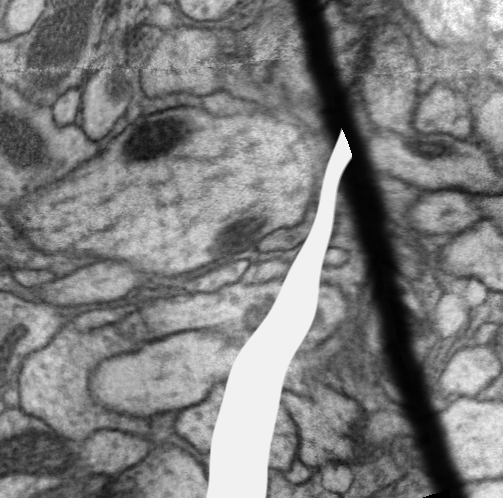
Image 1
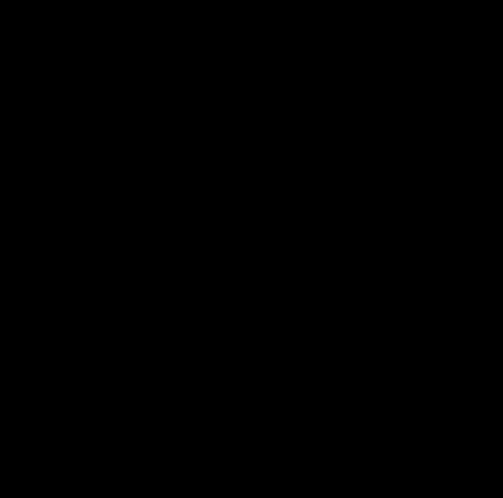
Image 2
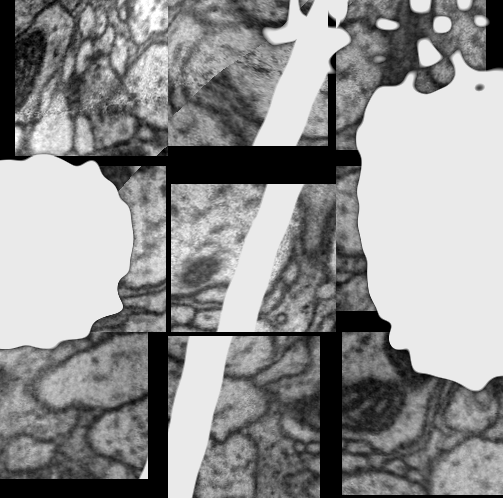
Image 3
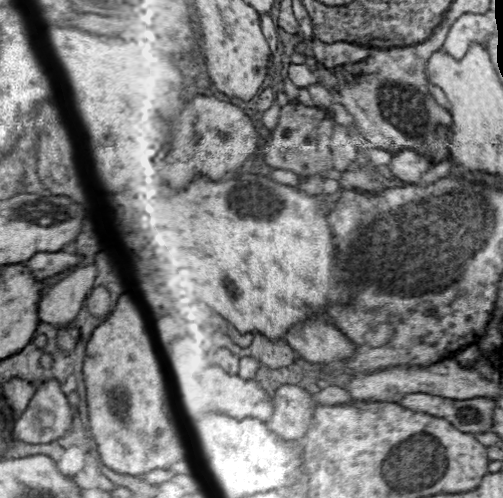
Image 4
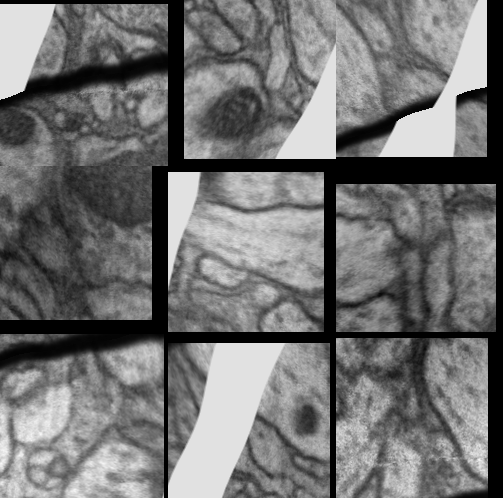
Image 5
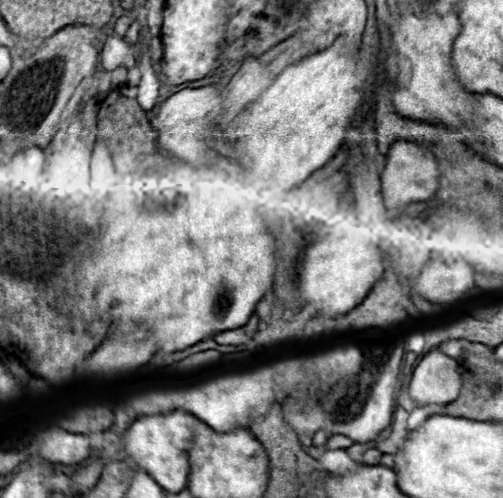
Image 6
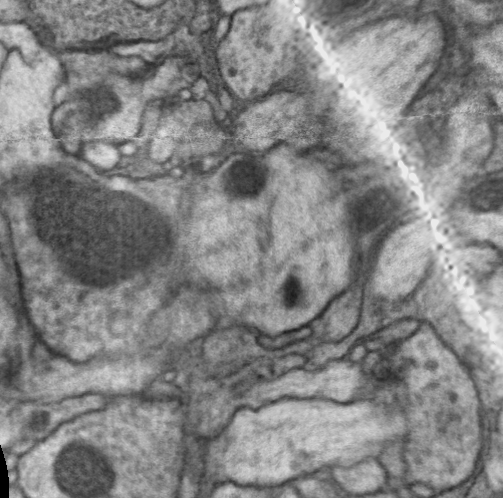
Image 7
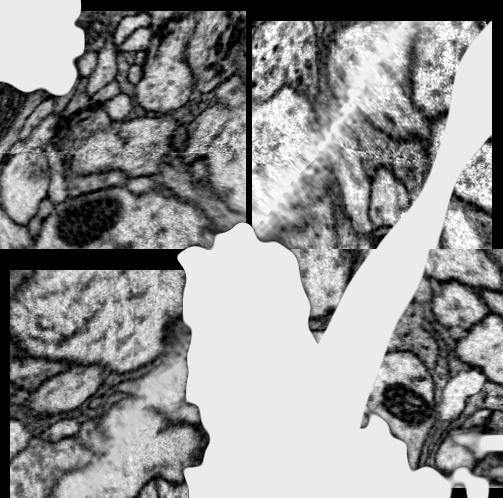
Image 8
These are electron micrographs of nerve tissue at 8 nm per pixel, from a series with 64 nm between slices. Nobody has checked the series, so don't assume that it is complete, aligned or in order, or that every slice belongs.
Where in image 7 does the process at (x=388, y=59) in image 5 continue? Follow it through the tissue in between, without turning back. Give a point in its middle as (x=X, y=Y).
(x=318, y=101)

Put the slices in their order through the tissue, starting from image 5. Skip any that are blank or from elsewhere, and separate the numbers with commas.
5, 7, 4, 6, 3, 8, 1

